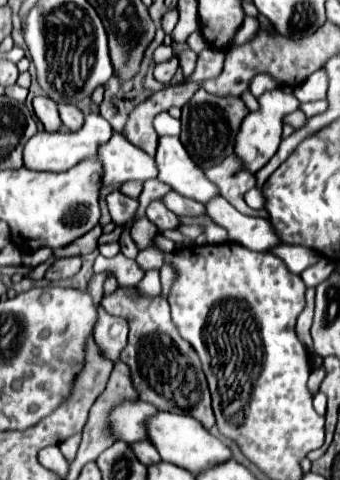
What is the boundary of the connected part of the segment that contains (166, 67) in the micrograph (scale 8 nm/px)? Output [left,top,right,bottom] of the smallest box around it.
[153,57,179,83]

